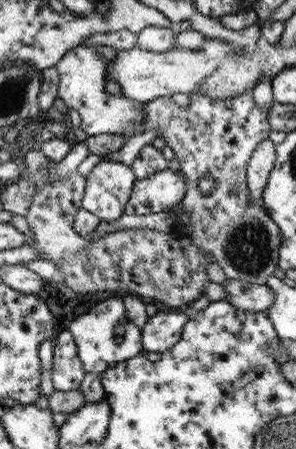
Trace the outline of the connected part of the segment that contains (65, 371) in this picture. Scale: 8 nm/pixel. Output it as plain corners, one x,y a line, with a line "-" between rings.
61,328
55,335
55,346
52,347
53,368
52,382
55,391
67,392
78,390
84,381
85,370
78,357
76,344
71,331

